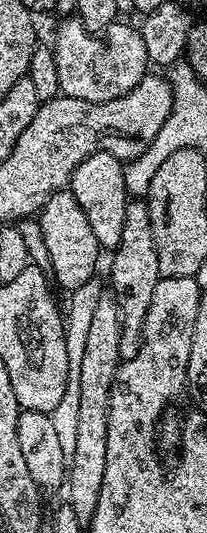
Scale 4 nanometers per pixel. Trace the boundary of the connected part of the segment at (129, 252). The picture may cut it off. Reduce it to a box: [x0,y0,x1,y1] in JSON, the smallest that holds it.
[109,200,160,362]

